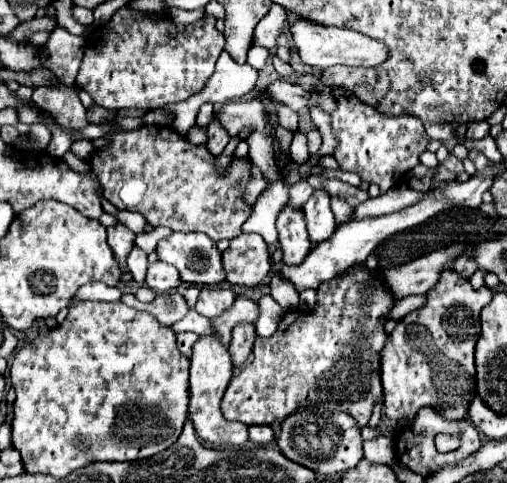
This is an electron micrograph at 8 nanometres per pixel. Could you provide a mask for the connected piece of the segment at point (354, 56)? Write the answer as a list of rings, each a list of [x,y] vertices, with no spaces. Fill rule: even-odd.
[[[298,19],[292,27],[290,27],[298,53],[302,57],[302,61],[306,65],[312,67],[320,67],[326,69],[330,65],[352,65],[352,67],[376,67],[384,61],[384,57],[388,57],[388,49],[384,47],[384,43],[366,37],[358,31],[352,29],[338,29],[338,27],[320,27],[320,25],[312,25],[308,21]]]

